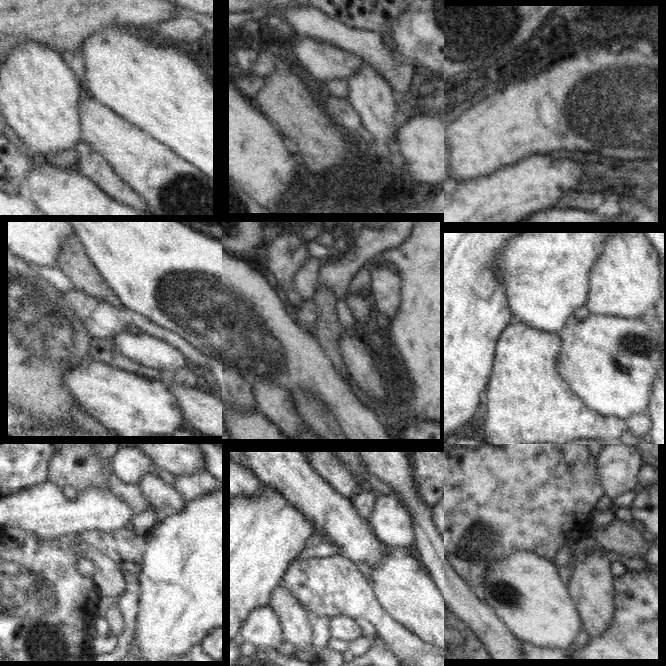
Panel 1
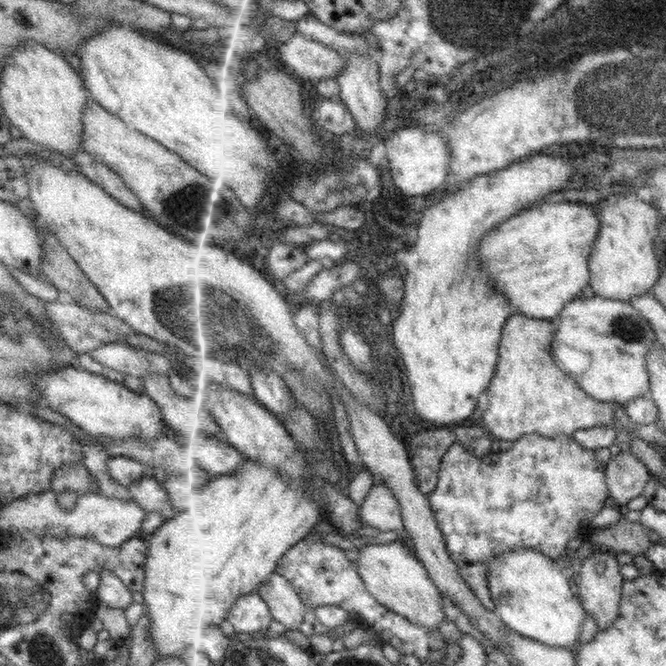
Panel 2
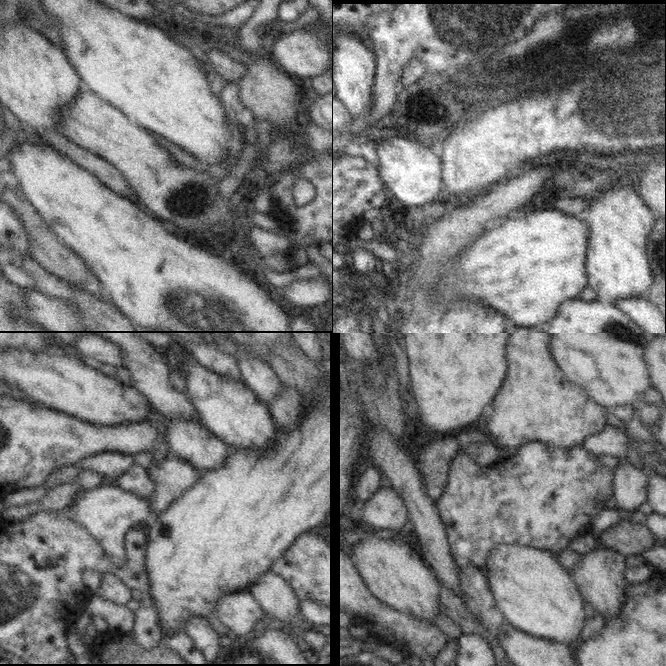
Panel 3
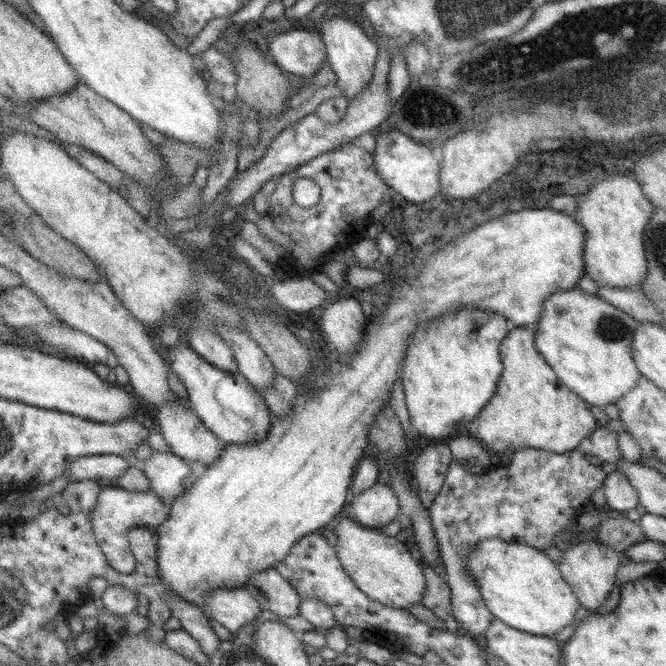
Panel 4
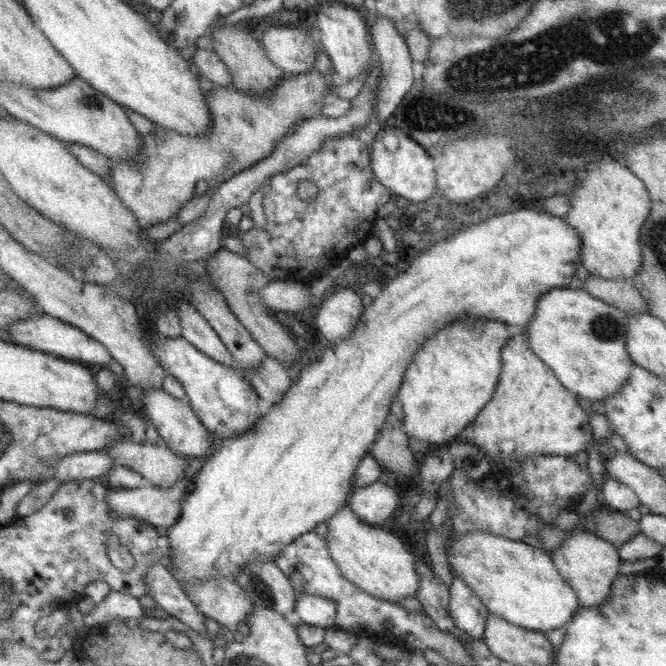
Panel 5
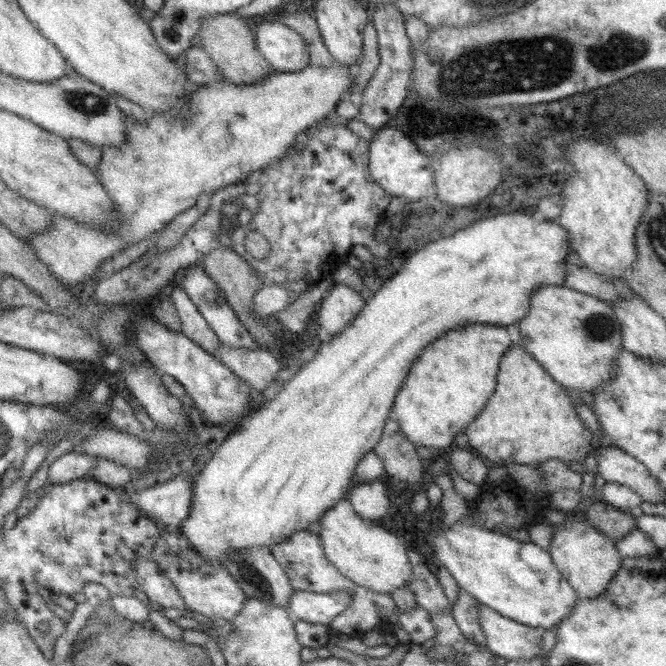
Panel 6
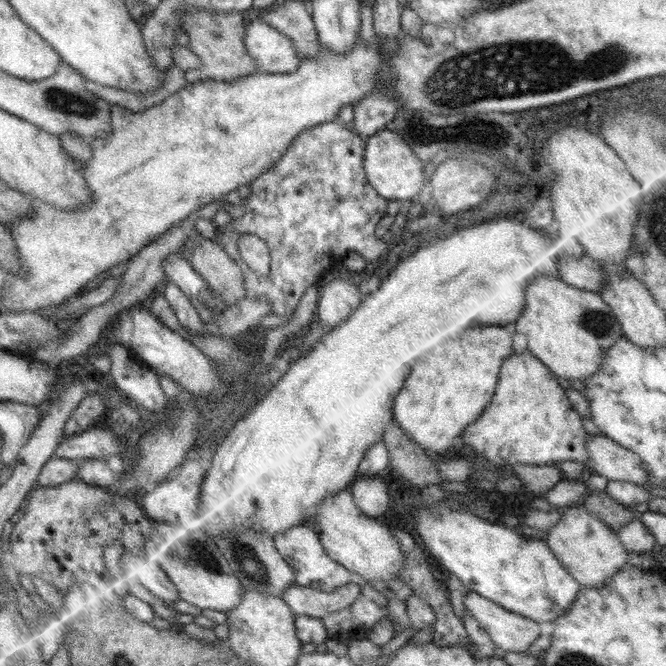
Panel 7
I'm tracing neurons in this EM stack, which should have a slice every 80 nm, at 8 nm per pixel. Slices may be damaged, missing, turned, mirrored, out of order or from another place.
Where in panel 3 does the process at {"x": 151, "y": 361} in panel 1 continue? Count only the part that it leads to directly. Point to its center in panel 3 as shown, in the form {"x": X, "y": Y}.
{"x": 87, "y": 344}

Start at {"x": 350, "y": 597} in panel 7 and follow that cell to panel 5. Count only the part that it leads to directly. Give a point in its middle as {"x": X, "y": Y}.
{"x": 313, "y": 610}

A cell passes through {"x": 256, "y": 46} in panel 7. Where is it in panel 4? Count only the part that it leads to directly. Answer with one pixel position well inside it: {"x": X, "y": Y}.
{"x": 300, "y": 54}

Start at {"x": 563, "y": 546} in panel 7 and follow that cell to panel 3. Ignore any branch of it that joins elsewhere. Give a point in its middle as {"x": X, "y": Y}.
{"x": 599, "y": 576}

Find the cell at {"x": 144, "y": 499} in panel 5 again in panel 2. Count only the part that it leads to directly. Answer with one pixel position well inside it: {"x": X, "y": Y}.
{"x": 111, "y": 522}

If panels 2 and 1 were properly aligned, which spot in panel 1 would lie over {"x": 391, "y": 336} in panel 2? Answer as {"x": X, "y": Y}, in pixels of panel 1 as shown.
{"x": 387, "y": 335}

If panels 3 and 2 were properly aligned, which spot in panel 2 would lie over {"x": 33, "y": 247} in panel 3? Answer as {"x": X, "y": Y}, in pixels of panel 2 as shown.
{"x": 35, "y": 253}

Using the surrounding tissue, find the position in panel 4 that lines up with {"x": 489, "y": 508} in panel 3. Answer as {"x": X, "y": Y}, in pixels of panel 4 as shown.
{"x": 482, "y": 508}

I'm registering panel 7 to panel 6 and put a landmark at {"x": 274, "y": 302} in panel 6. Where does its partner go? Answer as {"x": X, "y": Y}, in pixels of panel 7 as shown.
{"x": 270, "y": 305}

